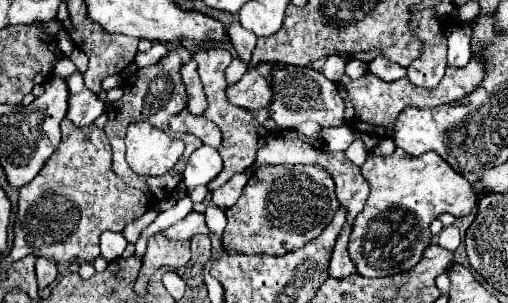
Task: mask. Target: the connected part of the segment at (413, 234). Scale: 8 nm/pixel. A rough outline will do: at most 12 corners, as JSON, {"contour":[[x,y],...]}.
{"contour":[[433,151],[369,155],[347,251],[363,277],[413,269],[469,181]]}

